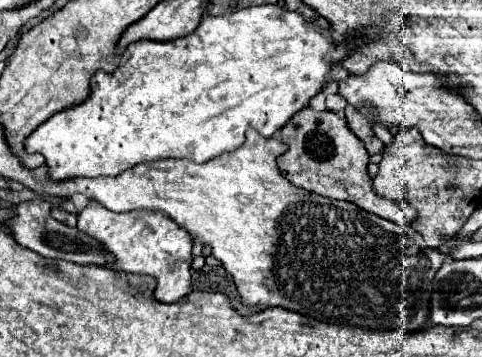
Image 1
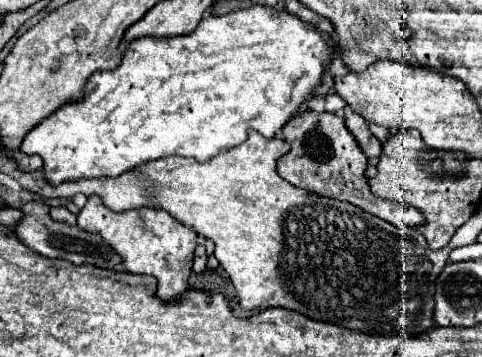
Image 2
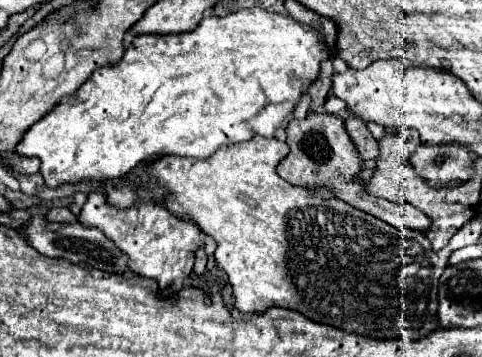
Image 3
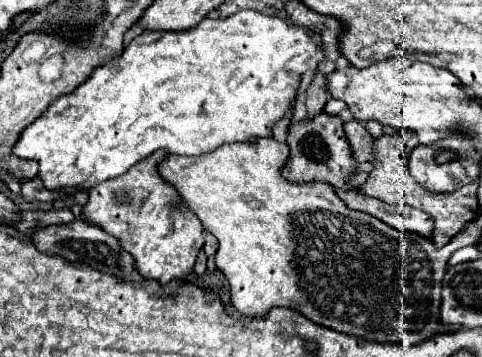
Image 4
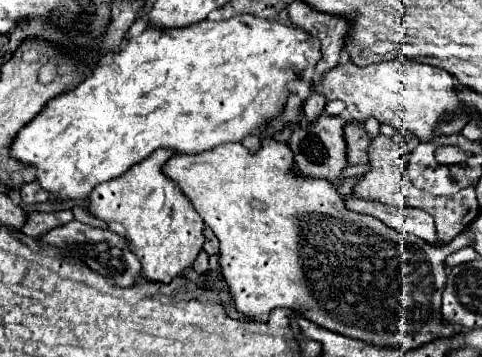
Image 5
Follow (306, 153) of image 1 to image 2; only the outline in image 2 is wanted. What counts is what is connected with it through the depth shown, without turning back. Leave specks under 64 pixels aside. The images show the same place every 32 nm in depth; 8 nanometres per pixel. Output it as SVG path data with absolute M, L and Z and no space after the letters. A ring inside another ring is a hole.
M306 110L304 116L294 116L284 126L284 136L286 136L286 142L290 144L290 152L278 160L278 174L290 184L310 192L320 192L322 196L326 194L326 196L350 202L358 206L360 210L372 216L378 216L400 228L416 228L426 222L422 212L418 212L414 206L396 204L396 202L378 198L370 192L368 180L364 178L366 156L360 152L360 146L354 142L354 136L344 126L342 116L330 114L330 112L318 114L314 110Z

